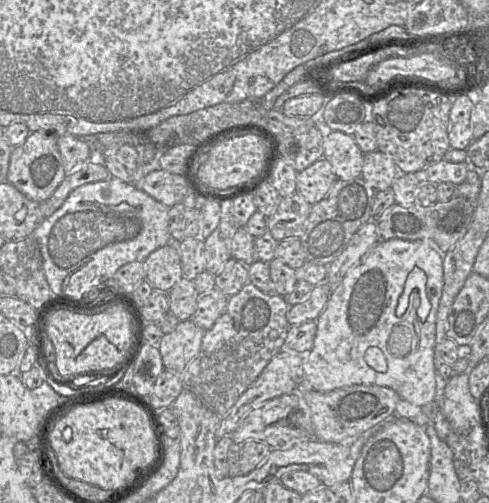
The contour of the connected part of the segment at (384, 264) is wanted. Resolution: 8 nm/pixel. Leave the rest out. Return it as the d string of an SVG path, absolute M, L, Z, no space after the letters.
M390 239L390 240L379 240L379 241L378 241L378 242L377 242L377 243L376 243L376 244L375 244L375 245L374 245L374 246L373 246L373 247L372 247L372 248L371 248L371 249L370 249L370 250L369 250L369 252L368 252L368 253L367 253L367 254L366 254L366 255L365 255L365 256L364 256L364 257L363 257L363 258L362 258L362 259L361 259L361 260L360 260L360 262L358 262L358 263L357 263L357 264L356 264L356 265L355 265L355 266L354 266L354 267L353 267L353 268L352 268L352 269L351 269L351 270L350 270L350 271L349 271L349 272L348 272L348 273L347 273L347 274L346 274L346 275L345 275L345 276L344 276L344 278L343 278L343 279L342 279L342 280L341 280L341 281L340 281L340 282L339 282L339 284L338 284L338 285L337 285L337 286L334 286L334 287L332 287L332 291L331 291L331 293L330 293L330 296L329 296L329 298L328 298L328 301L327 301L327 304L326 304L326 306L325 306L325 308L324 308L324 310L323 310L323 311L322 311L322 312L321 312L321 314L320 314L320 315L319 315L319 317L318 317L318 318L317 318L317 319L316 319L316 324L317 324L317 330L316 330L316 335L315 335L315 338L314 338L314 344L313 344L313 347L312 347L312 349L311 349L311 350L310 350L310 351L309 351L309 352L308 352L308 353L306 353L306 354L302 354L302 355L304 355L304 359L303 359L303 371L304 371L304 384L305 384L305 385L306 385L306 386L308 386L308 387L309 387L309 388L311 388L311 389L313 389L313 390L316 390L316 391L319 391L319 392L329 392L329 391L334 391L334 390L337 390L337 389L341 389L341 388L345 388L345 387L349 387L349 386L352 386L352 385L377 385L377 386L384 386L384 387L388 387L388 388L390 388L390 389L392 389L392 390L394 390L394 391L395 391L395 392L396 392L396 393L397 393L397 394L398 394L398 395L399 395L399 397L400 397L400 398L401 398L401 399L402 399L402 400L405 400L405 401L408 401L408 402L410 402L410 403L412 403L412 404L414 404L414 405L416 405L416 406L419 406L419 407L433 407L433 405L434 405L434 404L437 404L437 402L438 402L438 401L439 401L439 407L440 407L440 401L441 401L441 400L442 400L442 383L440 383L440 381L439 381L439 374L438 374L438 373L437 373L437 372L436 372L436 369L435 369L435 365L434 365L434 352L435 352L435 338L436 338L436 317L437 317L437 311L438 311L438 308L439 308L439 304L440 304L440 299L441 299L441 296L442 296L442 292L443 292L443 286L444 286L444 273L443 273L443 254L442 254L442 253L441 253L441 252L440 252L440 251L439 251L439 250L438 250L438 249L437 249L437 246L436 246L436 244L435 244L435 242L434 242L434 241L432 241L432 240L418 240L418 241L408 241L408 240L403 240L403 239Z

